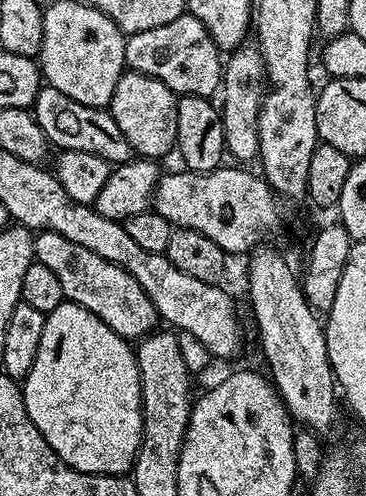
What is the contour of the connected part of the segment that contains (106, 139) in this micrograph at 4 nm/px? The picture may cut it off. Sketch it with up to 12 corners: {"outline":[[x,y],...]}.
{"outline":[[45,84],[34,116],[57,150],[133,160],[107,108]]}

